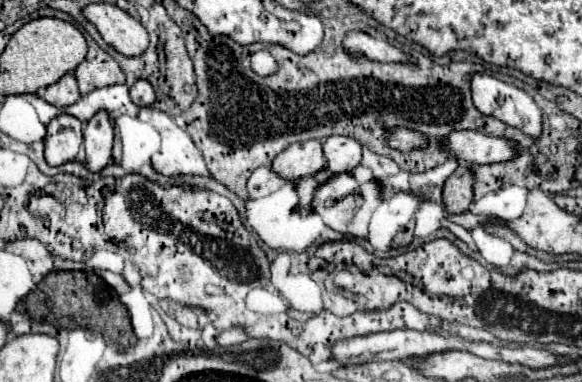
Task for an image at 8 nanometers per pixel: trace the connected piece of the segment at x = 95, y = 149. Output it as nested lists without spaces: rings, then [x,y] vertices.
[[[105,109],[97,111],[85,129],[85,149],[87,149],[87,167],[91,171],[101,171],[111,161],[113,147],[113,121]]]

